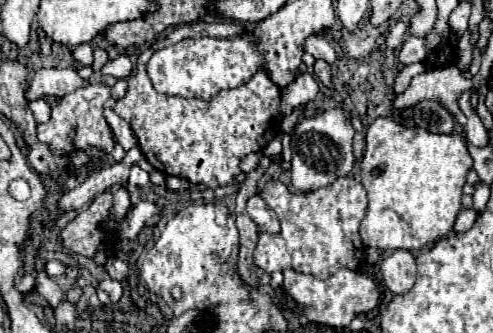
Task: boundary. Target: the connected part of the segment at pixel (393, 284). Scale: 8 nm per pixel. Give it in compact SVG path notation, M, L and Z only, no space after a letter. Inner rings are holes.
M395 250L391 256L387 256L381 264L383 282L391 290L393 296L407 294L417 278L415 258L407 250Z

